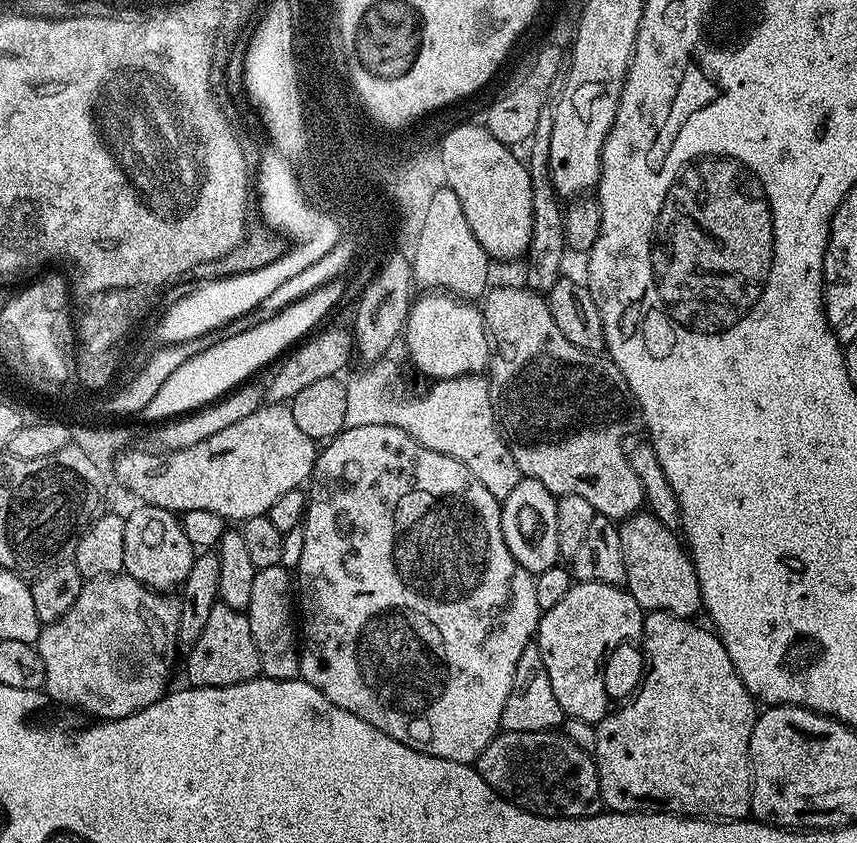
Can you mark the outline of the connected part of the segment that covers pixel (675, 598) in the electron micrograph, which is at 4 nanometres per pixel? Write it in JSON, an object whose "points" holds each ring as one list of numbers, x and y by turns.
{"points":[[641,510,635,516,629,516,627,520,619,525,620,537,622,538,622,554,624,555,624,565,626,566,626,591,634,598,634,602,638,602,638,606,648,612,668,612,671,616,683,616,685,618,695,617,695,612,701,611,700,587,698,586,698,574,692,565,691,555,682,543,681,537,677,535,673,529,662,526,662,522,658,522,658,518,654,518,652,513,647,510]]}

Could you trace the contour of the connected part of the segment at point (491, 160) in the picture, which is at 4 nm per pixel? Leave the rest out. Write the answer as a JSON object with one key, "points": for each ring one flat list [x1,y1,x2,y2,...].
{"points":[[467,122,450,127,438,145,445,166,447,187,458,194,462,214,482,242,482,250,493,261,519,261,530,246,532,237,532,179,528,165,515,156,507,144,498,142,487,127]]}

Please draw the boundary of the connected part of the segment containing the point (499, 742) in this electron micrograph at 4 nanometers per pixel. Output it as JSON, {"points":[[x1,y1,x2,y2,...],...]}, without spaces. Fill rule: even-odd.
{"points":[[556,730,547,732,506,732,501,731,490,742,490,746,486,746,486,750,482,750,482,754,474,761,474,767,480,773,481,778,491,786,500,796,505,796,512,804,517,804,519,808,525,808,527,812,538,812,541,816,567,816,573,820,579,816,596,816,599,812,605,811,604,800,600,796,600,779,596,773,596,761,589,753,584,752,578,746,574,746,574,742,570,742,568,737]]}

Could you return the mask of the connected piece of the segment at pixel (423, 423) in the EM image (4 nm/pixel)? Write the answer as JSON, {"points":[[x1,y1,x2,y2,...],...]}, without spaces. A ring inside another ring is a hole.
{"points":[[392,358,376,360,364,366,361,372,347,377,348,397,346,398,345,428,354,426,382,426,392,424,398,430,410,434,422,446,430,450,438,450,438,454,446,454,450,458,458,458,494,498,503,502,522,479,518,462,514,462,514,454,508,448,508,440,496,422,496,412,492,408,492,399,488,389,488,380,483,375,459,376,449,380,437,380,429,383,429,388,421,396,407,396,404,393,404,376]]}

